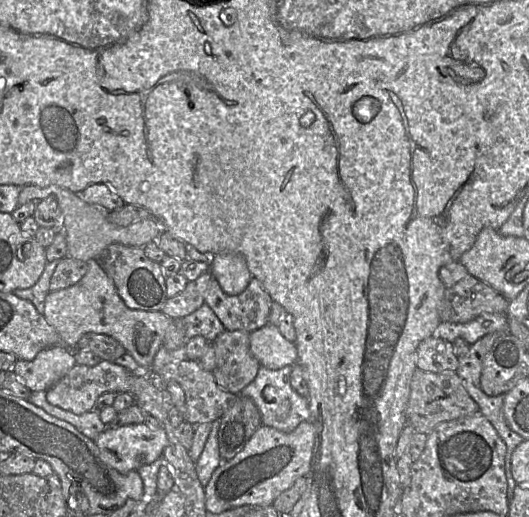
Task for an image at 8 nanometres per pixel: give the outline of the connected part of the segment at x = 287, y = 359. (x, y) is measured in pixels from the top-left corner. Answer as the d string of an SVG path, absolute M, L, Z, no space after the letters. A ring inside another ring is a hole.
M271 323L250 332L249 346L260 365L268 369L276 370L297 364L295 343L287 340L278 327Z

